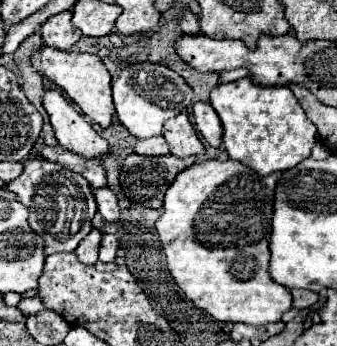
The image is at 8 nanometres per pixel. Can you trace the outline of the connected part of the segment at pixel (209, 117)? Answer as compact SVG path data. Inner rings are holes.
M196 102L194 104L194 122L196 128L200 130L200 134L204 136L204 140L218 148L222 142L222 124L218 114L214 112L214 108L208 102Z

